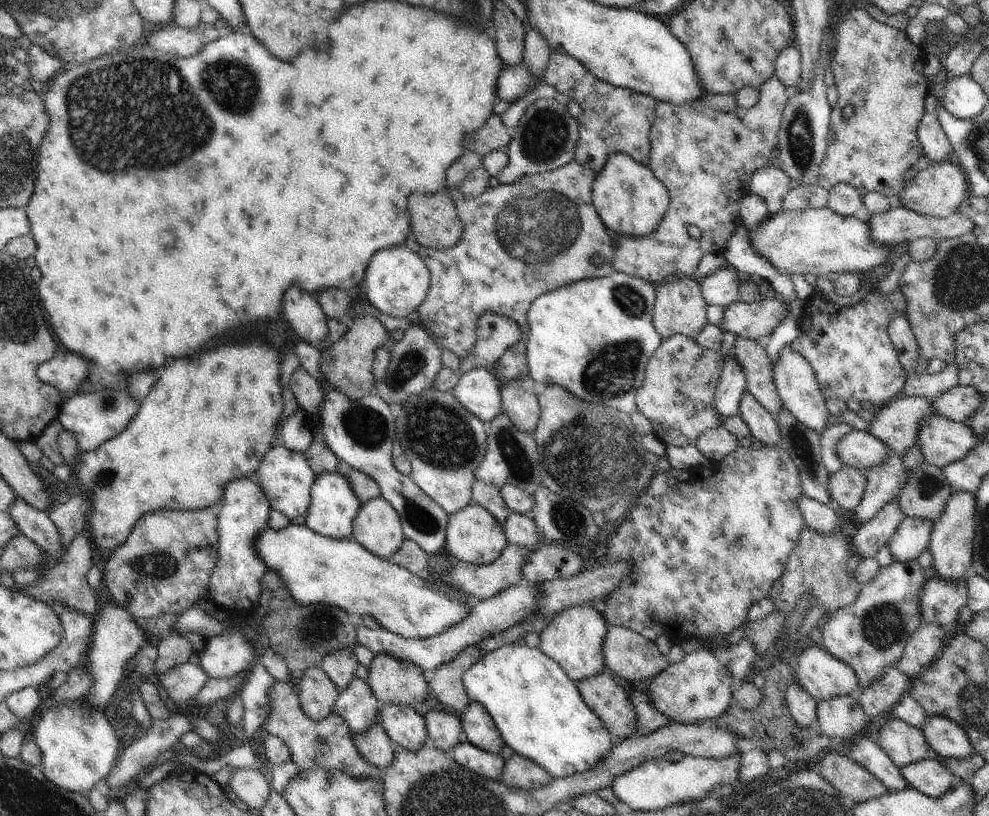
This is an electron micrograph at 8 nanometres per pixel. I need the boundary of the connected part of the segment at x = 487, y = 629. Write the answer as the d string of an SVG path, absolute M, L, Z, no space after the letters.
M524 578L516 586L501 592L498 596L485 601L479 601L464 621L456 626L446 629L438 636L427 639L407 639L402 635L390 632L384 627L370 629L365 625L357 628L356 636L358 644L368 647L374 655L388 653L403 661L410 661L412 665L419 666L424 673L431 673L443 664L454 660L460 652L470 645L482 644L483 640L500 634L511 626L517 625L526 619L530 613L537 610L537 602L541 597L539 584L530 584Z

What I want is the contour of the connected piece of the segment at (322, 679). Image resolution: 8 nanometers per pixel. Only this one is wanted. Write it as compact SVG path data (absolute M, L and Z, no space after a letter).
M321 666L308 667L301 676L298 690L302 710L312 720L324 720L334 710L340 691Z

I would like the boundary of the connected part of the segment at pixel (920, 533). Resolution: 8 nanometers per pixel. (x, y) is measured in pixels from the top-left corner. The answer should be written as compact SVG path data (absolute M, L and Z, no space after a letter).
M904 517L890 537L889 547L894 559L911 561L928 550L934 522L922 517Z

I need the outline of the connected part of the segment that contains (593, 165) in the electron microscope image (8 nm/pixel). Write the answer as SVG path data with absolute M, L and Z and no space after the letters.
M556 51L550 54L543 74L544 83L553 85L558 92L568 94L583 108L583 113L578 117L579 141L575 148L575 161L596 174L614 153L626 153L640 164L648 166L651 159L649 132L655 119L657 100L631 88L598 80L593 74L584 71L581 62Z

